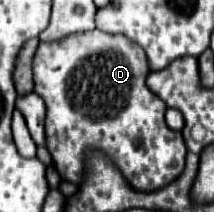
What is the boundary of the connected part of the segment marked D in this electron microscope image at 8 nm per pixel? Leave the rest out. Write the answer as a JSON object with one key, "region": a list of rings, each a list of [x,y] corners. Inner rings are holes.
{"region":[[[93,29],[93,31],[83,31],[83,33],[73,33],[61,41],[53,41],[53,43],[39,43],[37,47],[37,53],[35,53],[35,59],[33,59],[33,79],[35,79],[35,93],[41,95],[41,99],[45,101],[47,105],[47,119],[45,119],[45,139],[47,139],[47,149],[53,157],[53,165],[57,169],[57,173],[61,175],[61,179],[65,181],[71,181],[75,185],[79,185],[81,177],[83,177],[83,171],[85,171],[85,163],[83,163],[83,157],[85,157],[85,149],[87,147],[93,147],[93,149],[101,149],[105,151],[113,163],[121,169],[121,173],[125,175],[125,179],[129,179],[129,183],[139,189],[139,191],[155,191],[159,187],[165,187],[167,183],[175,181],[181,173],[183,173],[183,167],[185,167],[185,141],[183,141],[183,135],[179,131],[173,131],[167,127],[165,123],[165,111],[167,111],[167,105],[145,85],[145,79],[149,75],[149,63],[147,63],[147,55],[145,51],[129,41],[129,39],[123,39],[123,35],[111,35],[111,33],[105,33],[105,31],[99,31],[99,29]]]}

